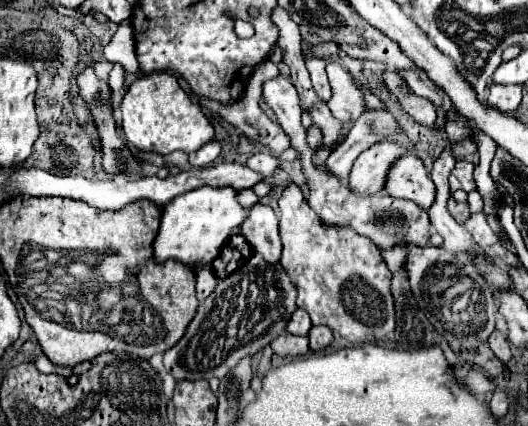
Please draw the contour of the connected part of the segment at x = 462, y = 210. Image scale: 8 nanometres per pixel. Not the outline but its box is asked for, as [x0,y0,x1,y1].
[449,198,469,224]

